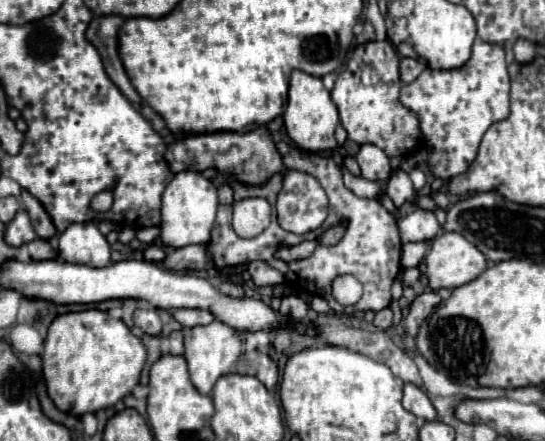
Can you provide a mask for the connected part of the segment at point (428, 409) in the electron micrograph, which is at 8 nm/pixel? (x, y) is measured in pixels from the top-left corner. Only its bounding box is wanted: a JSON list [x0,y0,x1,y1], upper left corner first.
[403,383,437,421]

